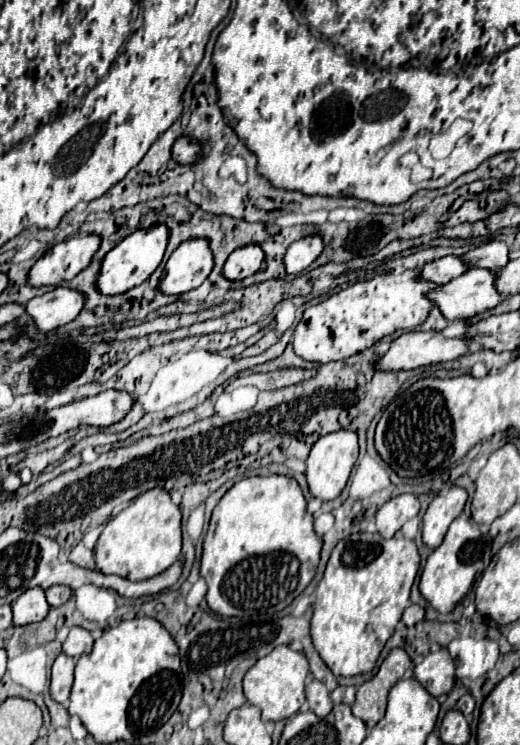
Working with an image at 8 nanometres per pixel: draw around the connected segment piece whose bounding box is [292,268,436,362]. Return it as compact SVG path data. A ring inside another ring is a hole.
M418 268L404 270L402 274L386 272L372 280L356 282L322 302L308 306L292 334L294 352L310 362L344 360L370 348L382 336L394 334L396 330L414 330L432 310L432 302L426 298L426 292L436 286L432 282L416 280L416 276Z

